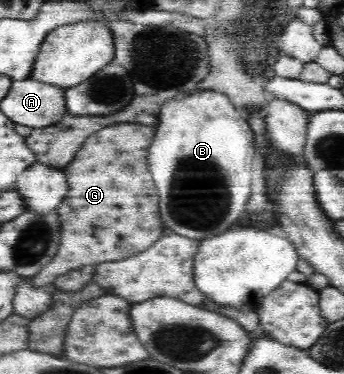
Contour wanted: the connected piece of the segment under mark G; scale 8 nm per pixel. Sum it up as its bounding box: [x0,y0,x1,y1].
[30,124,165,289]

